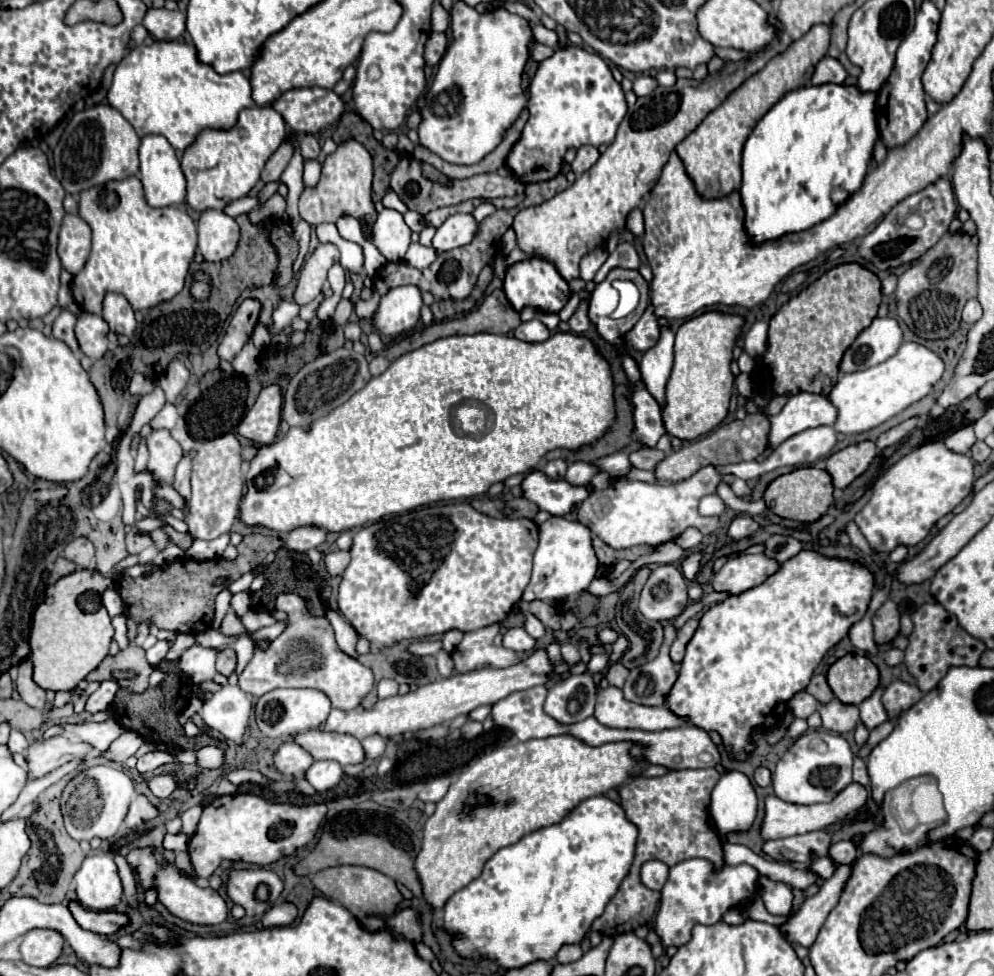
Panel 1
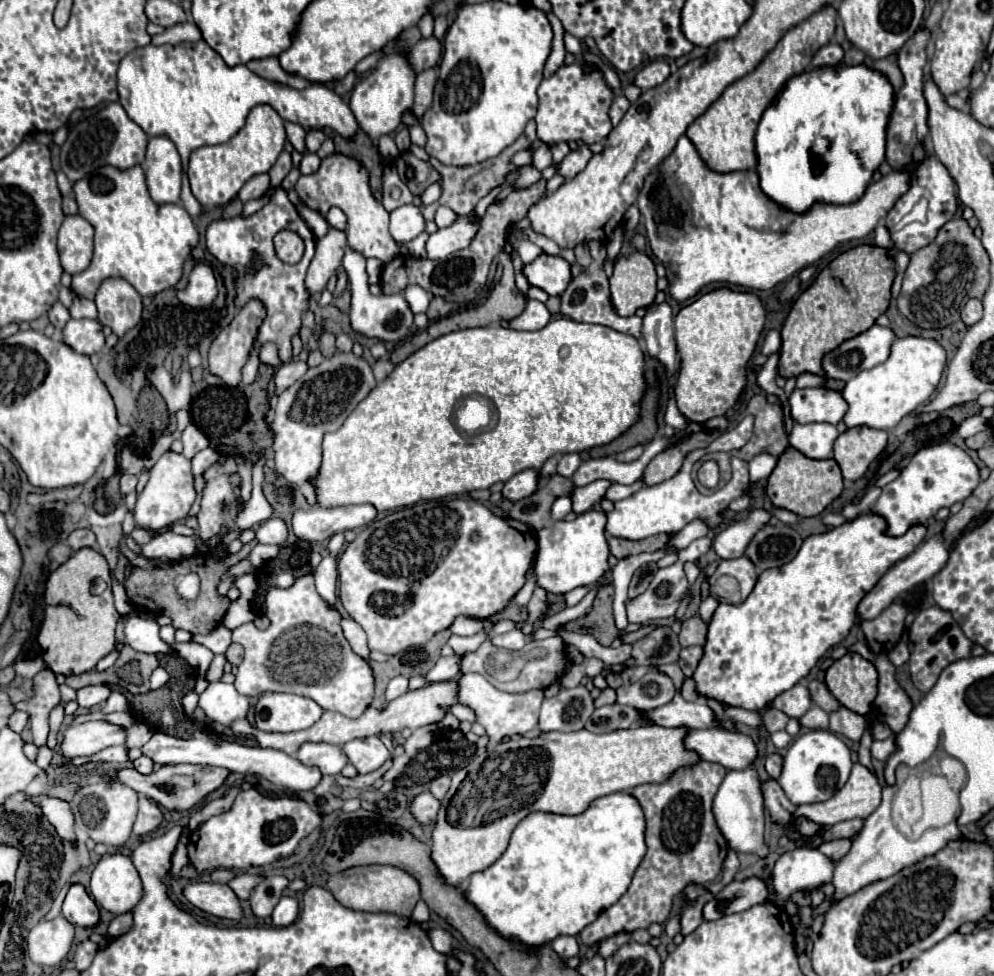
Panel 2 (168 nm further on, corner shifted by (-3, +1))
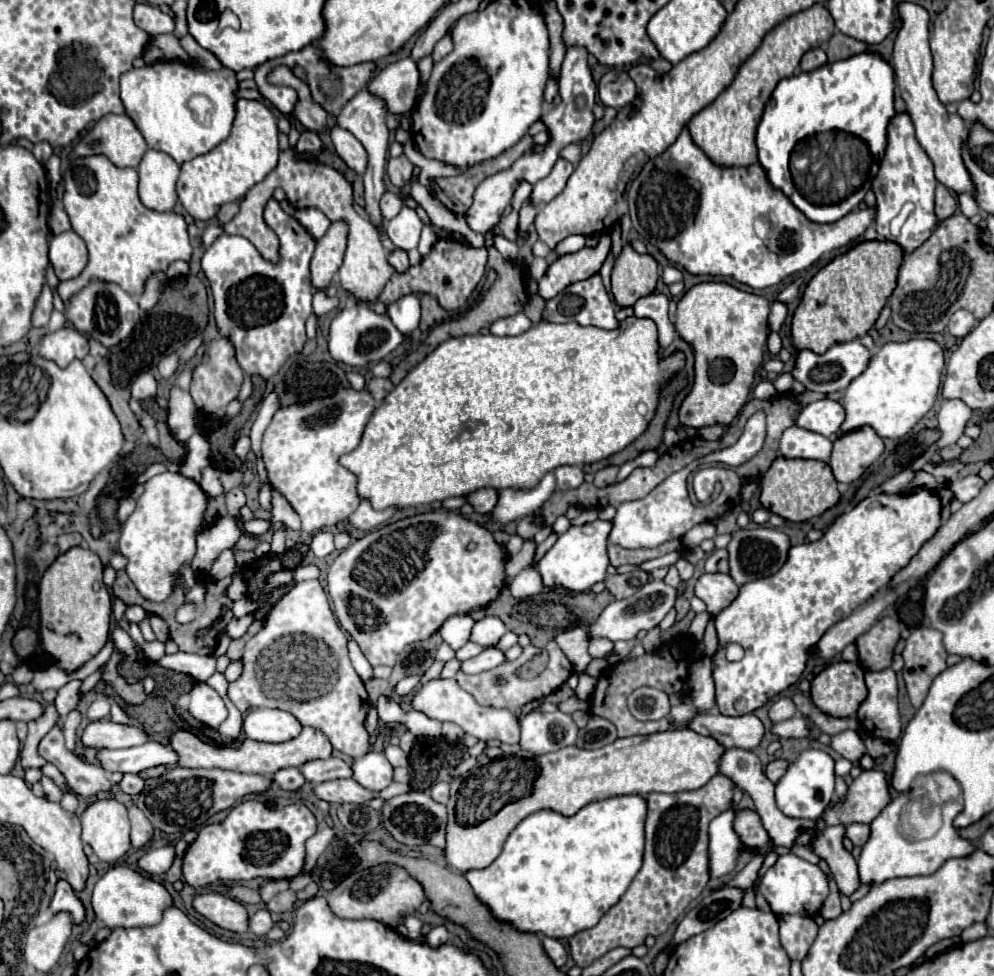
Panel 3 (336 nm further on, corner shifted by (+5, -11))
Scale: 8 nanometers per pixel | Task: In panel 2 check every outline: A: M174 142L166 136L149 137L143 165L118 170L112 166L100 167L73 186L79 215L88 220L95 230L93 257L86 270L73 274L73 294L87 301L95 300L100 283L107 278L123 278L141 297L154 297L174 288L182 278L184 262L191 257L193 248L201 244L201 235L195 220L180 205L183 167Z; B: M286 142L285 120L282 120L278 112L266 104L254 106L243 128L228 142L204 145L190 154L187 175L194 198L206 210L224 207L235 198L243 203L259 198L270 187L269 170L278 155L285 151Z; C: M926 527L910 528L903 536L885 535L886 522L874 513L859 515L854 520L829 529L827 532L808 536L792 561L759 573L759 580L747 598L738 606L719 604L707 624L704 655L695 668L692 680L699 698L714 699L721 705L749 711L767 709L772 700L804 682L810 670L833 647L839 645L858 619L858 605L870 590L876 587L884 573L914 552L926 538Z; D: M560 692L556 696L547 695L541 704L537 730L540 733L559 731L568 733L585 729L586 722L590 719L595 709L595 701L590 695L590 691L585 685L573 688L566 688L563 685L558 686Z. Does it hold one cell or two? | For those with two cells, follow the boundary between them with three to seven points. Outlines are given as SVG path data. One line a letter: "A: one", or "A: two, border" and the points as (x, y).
A: two, border (142, 166), (149, 196), (157, 203), (179, 204)
B: two, border (268, 173), (256, 173), (237, 192), (237, 197)
C: one
D: one

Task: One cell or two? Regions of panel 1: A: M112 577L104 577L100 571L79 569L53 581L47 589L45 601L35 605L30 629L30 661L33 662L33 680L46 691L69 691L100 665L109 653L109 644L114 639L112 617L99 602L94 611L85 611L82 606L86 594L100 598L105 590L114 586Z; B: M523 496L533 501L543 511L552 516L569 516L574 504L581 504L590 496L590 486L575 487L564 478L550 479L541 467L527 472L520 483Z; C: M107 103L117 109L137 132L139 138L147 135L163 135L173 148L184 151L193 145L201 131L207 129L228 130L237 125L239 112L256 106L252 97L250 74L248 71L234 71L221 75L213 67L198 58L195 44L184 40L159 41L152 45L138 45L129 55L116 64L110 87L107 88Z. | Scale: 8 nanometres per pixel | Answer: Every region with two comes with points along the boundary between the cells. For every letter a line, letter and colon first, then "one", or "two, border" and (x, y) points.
A: one
B: one
C: one

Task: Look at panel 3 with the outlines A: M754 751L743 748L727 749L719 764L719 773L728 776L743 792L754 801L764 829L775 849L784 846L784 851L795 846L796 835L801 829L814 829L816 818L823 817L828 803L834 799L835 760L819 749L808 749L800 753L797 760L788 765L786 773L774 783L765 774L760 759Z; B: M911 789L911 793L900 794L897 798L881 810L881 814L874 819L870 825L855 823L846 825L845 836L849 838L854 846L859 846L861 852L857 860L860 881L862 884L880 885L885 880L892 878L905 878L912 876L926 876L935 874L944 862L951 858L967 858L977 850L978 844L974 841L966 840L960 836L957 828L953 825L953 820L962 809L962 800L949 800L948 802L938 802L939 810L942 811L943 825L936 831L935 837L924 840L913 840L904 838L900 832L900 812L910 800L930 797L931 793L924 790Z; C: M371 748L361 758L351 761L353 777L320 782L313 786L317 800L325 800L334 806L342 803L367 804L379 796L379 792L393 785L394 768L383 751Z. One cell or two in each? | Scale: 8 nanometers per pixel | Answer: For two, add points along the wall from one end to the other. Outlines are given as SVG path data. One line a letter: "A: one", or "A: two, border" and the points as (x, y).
A: two, border (775, 785), (774, 801), (786, 815), (800, 819), (811, 819), (813, 821)
B: two, border (870, 825), (870, 833), (862, 848)
C: two, border (352, 778), (365, 787), (377, 793)

